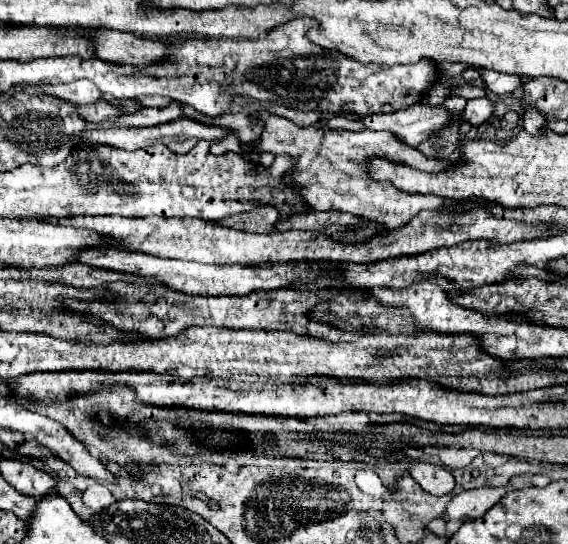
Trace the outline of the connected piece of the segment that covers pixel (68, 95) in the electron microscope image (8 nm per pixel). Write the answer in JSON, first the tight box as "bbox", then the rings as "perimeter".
{"bbox":[38,80,102,106],"perimeter":[[[76,80],[70,84],[58,84],[58,86],[38,86],[38,90],[44,94],[50,94],[50,96],[58,96],[74,106],[94,104],[102,96],[90,80]]]}

